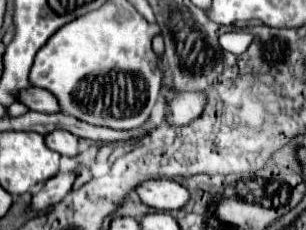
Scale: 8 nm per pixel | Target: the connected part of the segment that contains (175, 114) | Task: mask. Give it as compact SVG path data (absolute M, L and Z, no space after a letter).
M171 88L163 90L165 100L169 102L169 120L177 126L181 124L189 124L191 120L195 120L205 106L205 96L203 94L173 94Z

